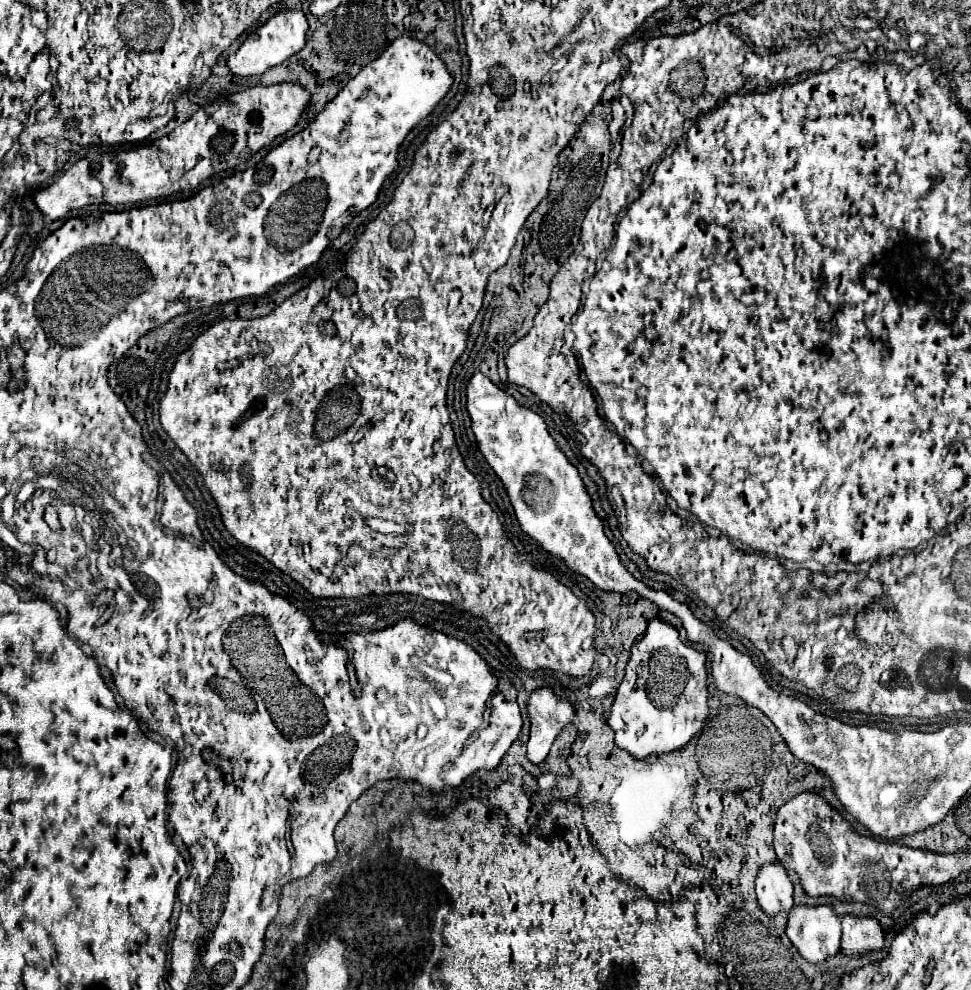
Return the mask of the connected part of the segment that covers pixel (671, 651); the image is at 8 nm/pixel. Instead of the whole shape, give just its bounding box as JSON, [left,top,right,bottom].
[608,619,710,759]

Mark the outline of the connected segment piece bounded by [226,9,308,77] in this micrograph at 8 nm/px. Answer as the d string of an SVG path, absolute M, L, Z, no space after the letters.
M286 9L280 11L276 15L272 15L264 25L260 25L254 33L250 33L244 43L238 47L238 51L234 55L228 57L226 65L230 69L232 75L240 75L240 77L260 77L266 69L284 63L290 55L298 53L304 43L306 43L306 31L308 31L308 21L302 13L302 9Z

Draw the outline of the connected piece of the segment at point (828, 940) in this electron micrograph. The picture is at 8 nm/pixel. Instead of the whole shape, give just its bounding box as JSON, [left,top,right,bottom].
[786,905,840,963]

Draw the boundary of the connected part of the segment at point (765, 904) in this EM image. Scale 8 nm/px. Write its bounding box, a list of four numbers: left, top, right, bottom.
[756,863,794,917]

